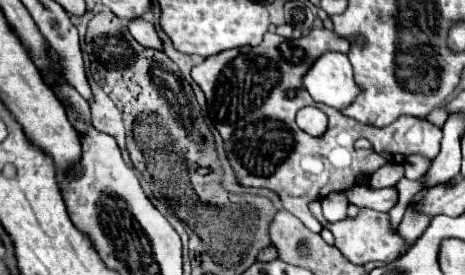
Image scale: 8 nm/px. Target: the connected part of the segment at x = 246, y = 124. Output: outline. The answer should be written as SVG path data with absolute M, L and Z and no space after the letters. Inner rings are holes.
M312 29L300 39L282 39L266 33L264 41L256 47L238 47L222 51L204 59L192 69L192 79L206 95L208 115L220 133L226 157L234 169L236 181L242 187L258 187L274 191L284 209L296 215L310 231L320 233L322 225L310 215L308 203L320 201L332 191L346 191L356 185L356 175L362 173L362 153L354 149L354 141L366 137L376 155L390 161L394 155L408 157L422 153L434 159L440 151L442 131L416 117L398 117L392 125L370 127L358 123L326 107L314 103L302 87L302 77L312 61L324 51L348 53L350 43L330 29ZM302 107L318 107L328 117L328 129L322 137L310 137L298 129L294 117Z

